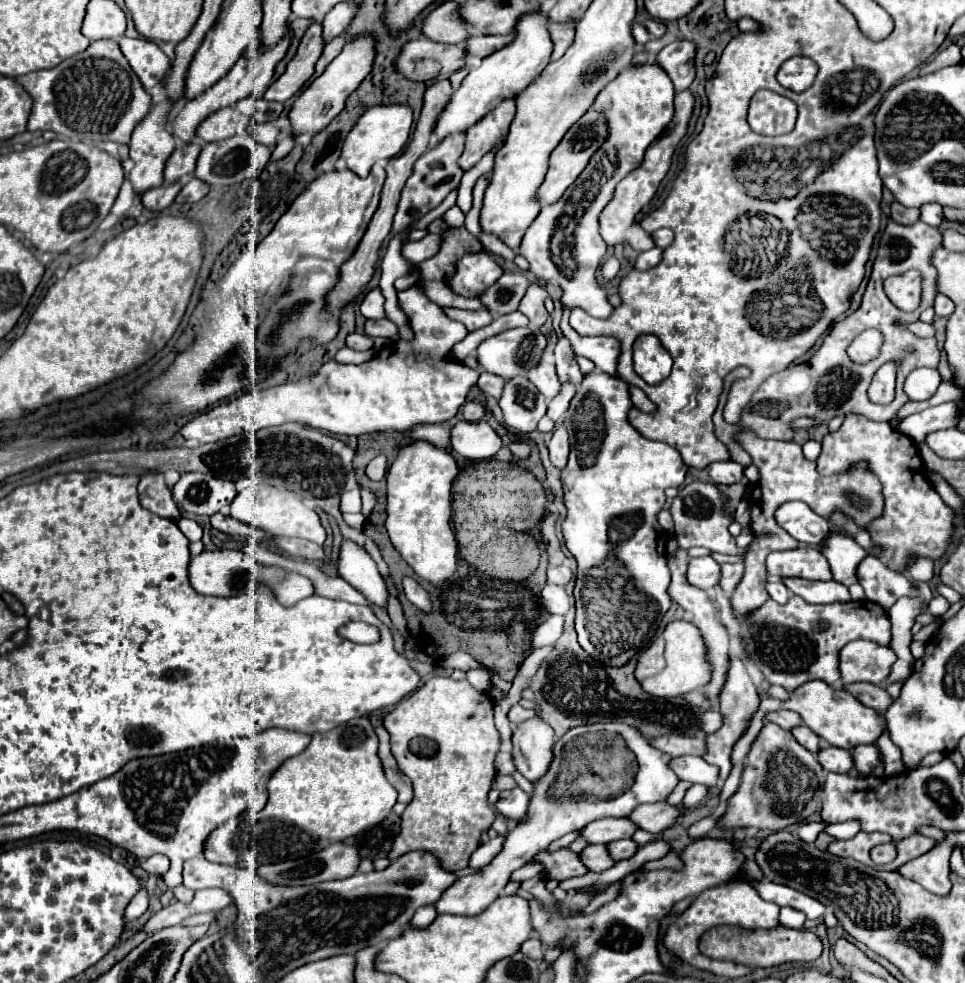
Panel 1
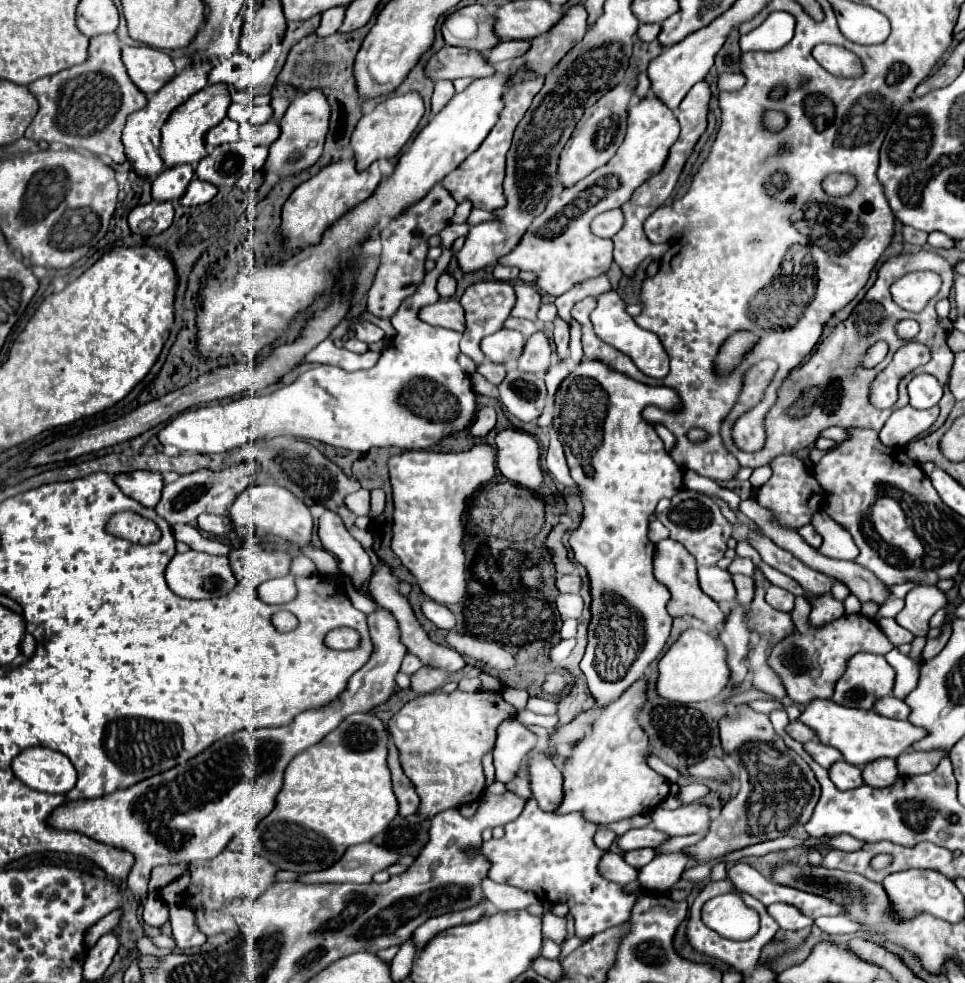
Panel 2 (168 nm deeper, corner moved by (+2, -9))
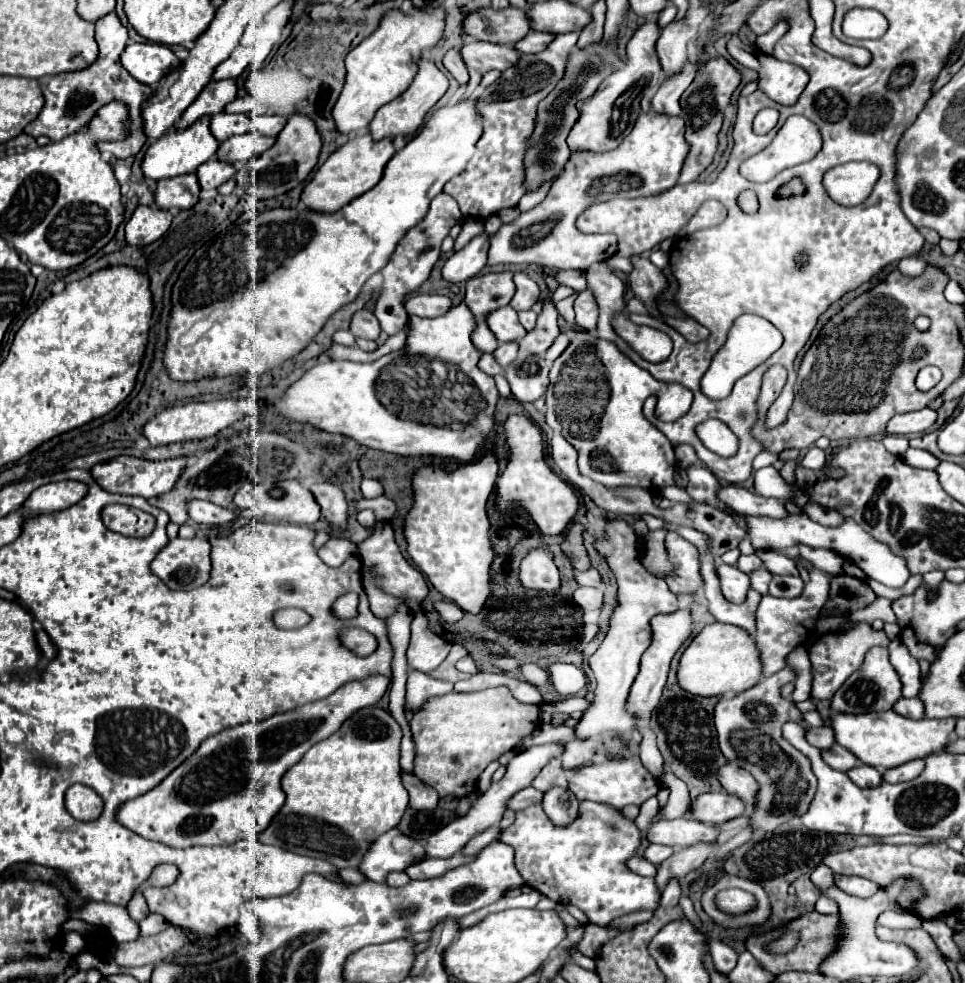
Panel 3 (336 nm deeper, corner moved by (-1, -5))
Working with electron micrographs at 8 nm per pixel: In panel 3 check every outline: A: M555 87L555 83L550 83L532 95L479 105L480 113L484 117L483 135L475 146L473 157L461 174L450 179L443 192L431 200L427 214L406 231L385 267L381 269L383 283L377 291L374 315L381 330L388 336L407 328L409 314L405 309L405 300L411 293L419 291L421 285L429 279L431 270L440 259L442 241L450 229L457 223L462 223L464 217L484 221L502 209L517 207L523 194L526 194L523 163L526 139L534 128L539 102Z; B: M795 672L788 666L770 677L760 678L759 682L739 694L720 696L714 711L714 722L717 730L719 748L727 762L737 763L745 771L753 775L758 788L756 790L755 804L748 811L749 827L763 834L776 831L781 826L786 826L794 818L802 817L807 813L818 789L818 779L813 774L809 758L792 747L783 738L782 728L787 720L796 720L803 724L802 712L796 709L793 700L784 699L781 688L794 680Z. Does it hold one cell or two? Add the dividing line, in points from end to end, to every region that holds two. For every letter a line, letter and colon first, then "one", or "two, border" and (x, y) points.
A: two, border (443, 192), (448, 194), (458, 204), (459, 210), (464, 216)
B: one

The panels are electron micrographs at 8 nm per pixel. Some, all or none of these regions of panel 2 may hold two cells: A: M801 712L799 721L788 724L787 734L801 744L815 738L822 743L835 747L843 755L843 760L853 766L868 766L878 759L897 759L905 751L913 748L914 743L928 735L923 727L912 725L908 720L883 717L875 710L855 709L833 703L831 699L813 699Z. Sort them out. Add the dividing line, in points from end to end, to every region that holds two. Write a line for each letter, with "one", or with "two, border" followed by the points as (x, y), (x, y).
A: two, border (798, 721), (809, 726), (817, 737)

